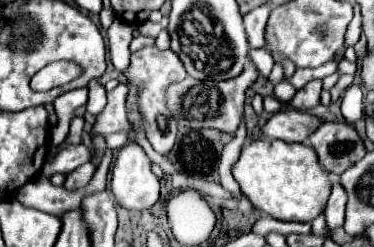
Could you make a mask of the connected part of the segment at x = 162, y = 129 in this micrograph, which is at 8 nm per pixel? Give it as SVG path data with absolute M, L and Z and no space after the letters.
M144 47L136 53L132 53L130 59L130 67L124 73L128 77L128 83L134 87L142 87L140 91L140 99L138 99L138 107L140 107L140 115L144 121L144 131L146 137L150 141L150 145L154 147L156 153L160 155L168 155L170 149L174 147L174 139L176 139L176 121L172 117L172 113L166 107L166 87L172 83L178 83L186 77L186 69L180 63L180 59L174 55L172 49L160 51L158 47Z

